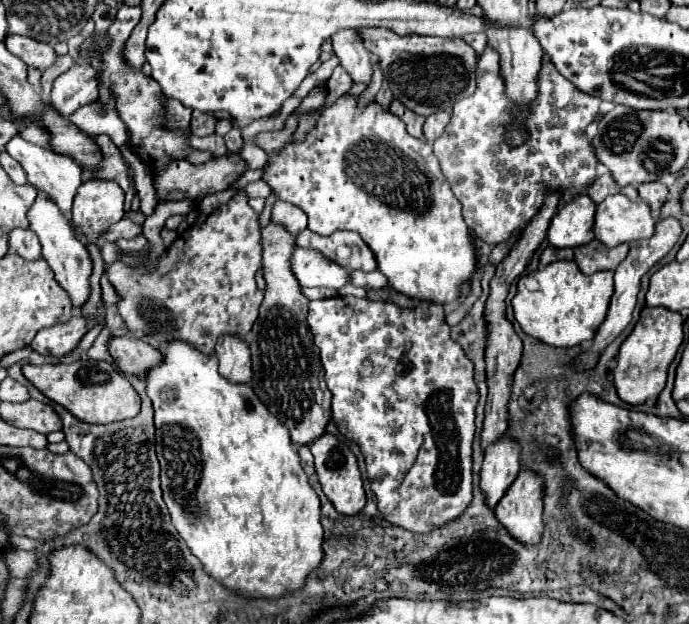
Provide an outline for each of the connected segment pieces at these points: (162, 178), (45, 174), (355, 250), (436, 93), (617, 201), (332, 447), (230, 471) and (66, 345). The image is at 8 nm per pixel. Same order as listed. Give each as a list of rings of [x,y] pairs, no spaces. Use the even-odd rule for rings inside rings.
[[[229,153],[223,157],[215,157],[203,165],[193,165],[189,161],[173,161],[167,169],[161,169],[155,175],[155,189],[161,199],[167,199],[171,191],[181,191],[189,199],[199,199],[203,195],[211,195],[223,191],[237,183],[237,179],[247,171],[247,161],[239,153]]]
[[[15,135],[9,145],[7,145],[7,153],[21,163],[21,167],[27,173],[27,181],[31,185],[35,185],[35,189],[47,193],[57,207],[65,213],[67,219],[71,219],[71,205],[73,205],[73,197],[77,193],[77,187],[83,183],[83,169],[79,169],[79,165],[75,165],[75,161],[71,161],[71,157],[63,157],[63,155],[55,155],[49,149],[41,149],[37,145],[29,145],[27,141],[23,141],[19,135]]]
[[[309,229],[297,235],[297,245],[315,249],[325,257],[331,257],[337,265],[349,271],[375,271],[377,261],[367,243],[351,231],[335,231],[331,237],[319,237]]]
[[[359,29],[363,47],[377,57],[385,81],[397,101],[417,115],[433,115],[437,111],[451,111],[453,105],[475,93],[475,65],[479,55],[463,39],[423,37],[417,33],[397,35],[391,29]]]
[[[609,195],[597,205],[595,237],[607,247],[649,239],[655,231],[649,205],[641,199],[631,201],[625,195]]]
[[[325,433],[323,437],[311,443],[311,453],[315,457],[315,471],[323,487],[323,493],[333,503],[337,513],[349,517],[349,515],[357,515],[365,507],[365,491],[363,491],[363,481],[361,481],[361,473],[357,467],[357,459],[351,453],[349,445],[343,441],[345,439],[339,435]]]
[[[171,341],[171,345],[165,351],[163,365],[151,369],[151,373],[147,375],[147,395],[153,401],[153,409],[155,409],[155,427],[157,427],[155,449],[157,449],[157,457],[161,463],[163,501],[169,509],[173,527],[183,537],[189,551],[201,561],[203,571],[215,581],[219,581],[219,585],[237,593],[243,599],[279,599],[287,593],[301,591],[307,577],[323,561],[323,527],[319,523],[319,497],[309,485],[309,479],[301,469],[297,449],[291,445],[285,425],[281,425],[277,417],[273,417],[267,411],[267,407],[255,397],[249,385],[237,385],[237,383],[229,383],[227,379],[223,379],[217,373],[217,359],[213,355],[203,355],[183,341]]]
[[[73,317],[67,323],[59,323],[47,329],[41,329],[33,343],[31,349],[41,353],[41,355],[55,355],[55,357],[63,357],[67,353],[73,351],[73,347],[77,347],[77,343],[81,341],[81,337],[87,333],[87,323],[83,317]]]

